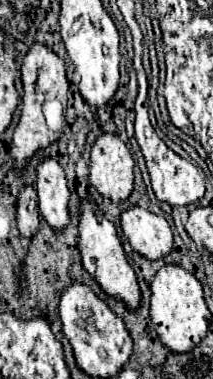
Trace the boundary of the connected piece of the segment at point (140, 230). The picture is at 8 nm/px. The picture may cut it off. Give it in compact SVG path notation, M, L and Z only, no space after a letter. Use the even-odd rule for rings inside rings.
M137 205L121 213L121 229L133 251L147 259L161 259L173 247L173 233L167 219Z

